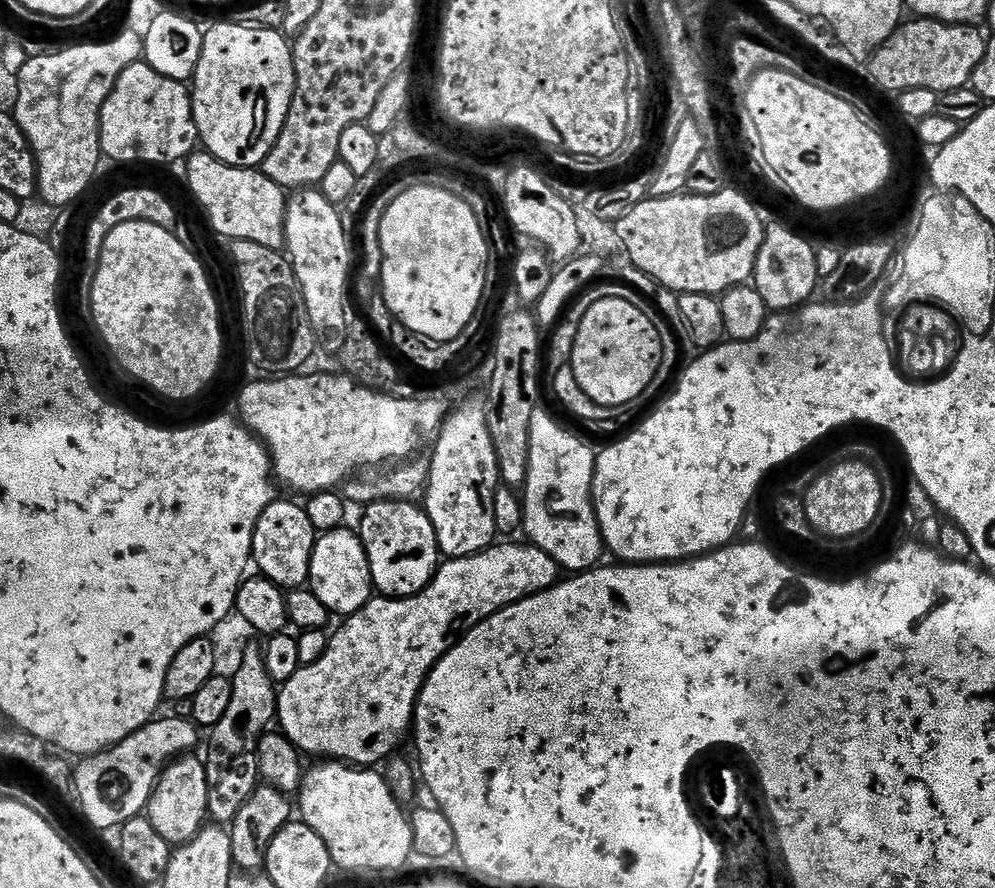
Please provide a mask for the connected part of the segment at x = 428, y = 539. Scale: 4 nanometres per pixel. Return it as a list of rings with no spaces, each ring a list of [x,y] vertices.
[[[373,500],[363,512],[358,535],[370,562],[373,589],[384,598],[418,594],[442,563],[438,538],[427,512],[410,500]]]

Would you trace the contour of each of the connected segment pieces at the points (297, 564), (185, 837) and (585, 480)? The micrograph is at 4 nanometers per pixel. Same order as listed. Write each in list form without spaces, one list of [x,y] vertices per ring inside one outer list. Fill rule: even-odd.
[[[273,499],[266,506],[252,539],[252,558],[259,575],[272,580],[285,590],[303,589],[309,583],[310,562],[318,539],[315,526],[310,522],[308,509],[303,503]]]
[[[185,754],[173,760],[160,775],[160,781],[148,800],[146,815],[149,822],[154,826],[154,830],[158,830],[158,834],[162,834],[162,838],[166,838],[166,842],[173,846],[191,842],[209,819],[204,760],[195,760],[194,757],[195,755]]]
[[[538,406],[529,428],[529,466],[522,485],[522,532],[538,550],[550,554],[568,574],[589,572],[606,556],[602,530],[592,501],[597,453],[584,440],[567,432],[550,413]]]

